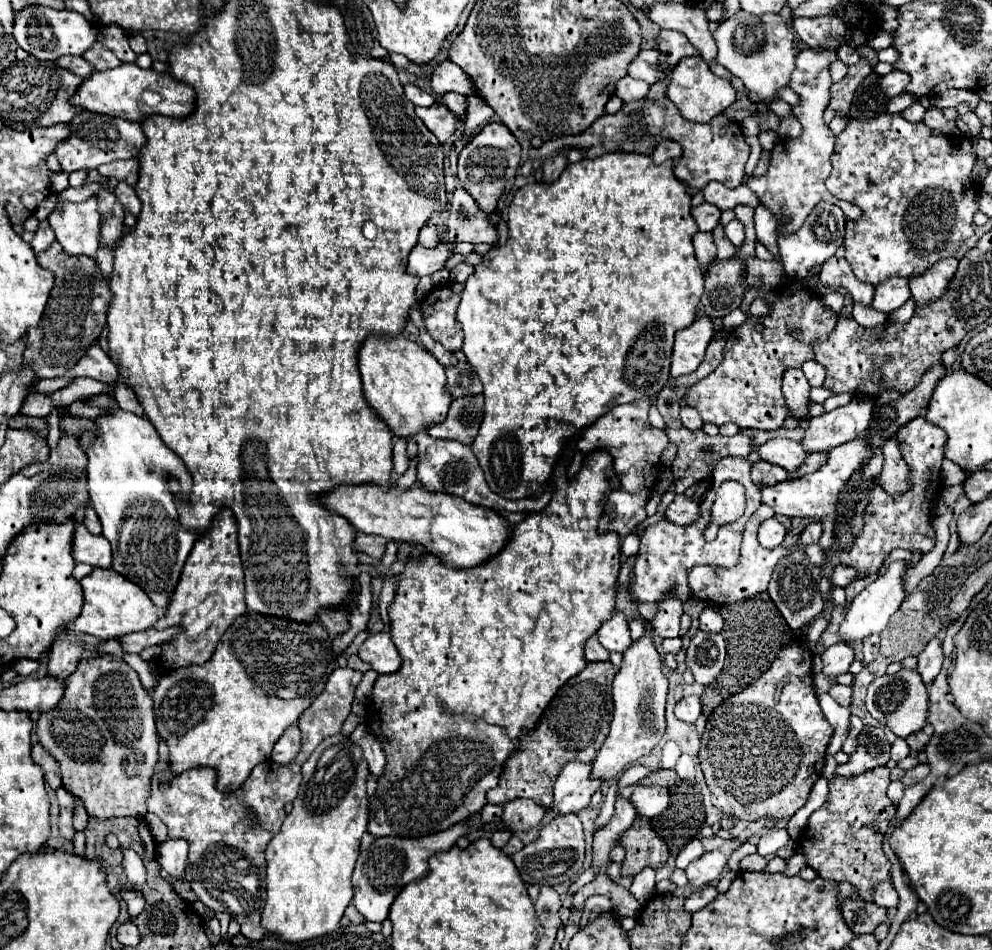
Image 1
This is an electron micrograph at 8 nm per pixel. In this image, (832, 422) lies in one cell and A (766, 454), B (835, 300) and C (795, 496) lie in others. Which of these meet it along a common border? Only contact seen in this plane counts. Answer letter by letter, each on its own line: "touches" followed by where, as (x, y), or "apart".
A: touches (803, 447)
B: apart
C: touches (845, 443)

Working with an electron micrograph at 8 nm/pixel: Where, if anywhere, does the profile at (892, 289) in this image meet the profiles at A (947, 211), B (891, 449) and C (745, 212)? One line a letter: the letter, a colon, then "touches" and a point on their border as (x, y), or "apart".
A: touches (892, 278)
B: apart
C: apart

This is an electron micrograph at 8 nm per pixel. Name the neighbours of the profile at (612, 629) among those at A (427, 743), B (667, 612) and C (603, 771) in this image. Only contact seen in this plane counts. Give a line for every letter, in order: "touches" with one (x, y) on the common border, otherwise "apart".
A: touches (603, 622)
B: apart
C: touches (627, 647)

